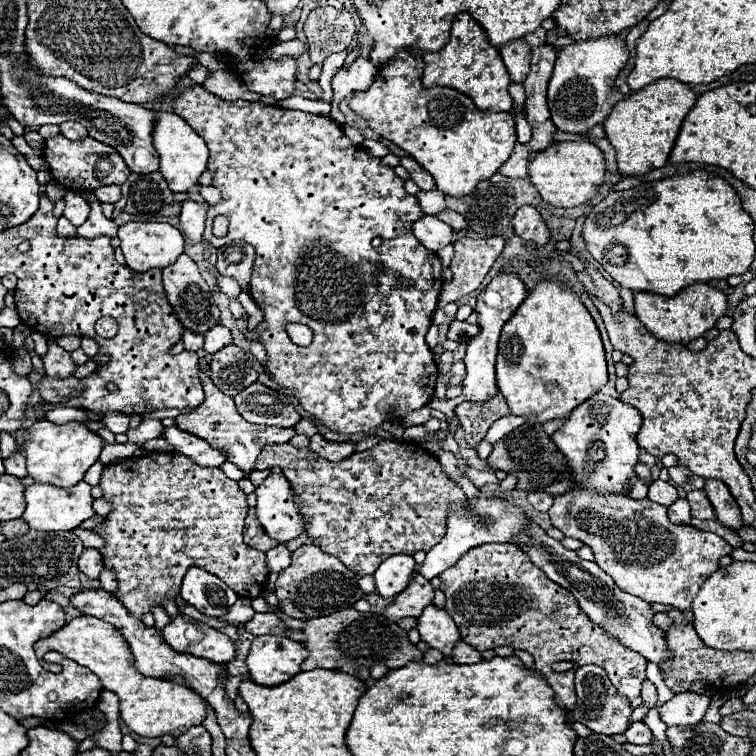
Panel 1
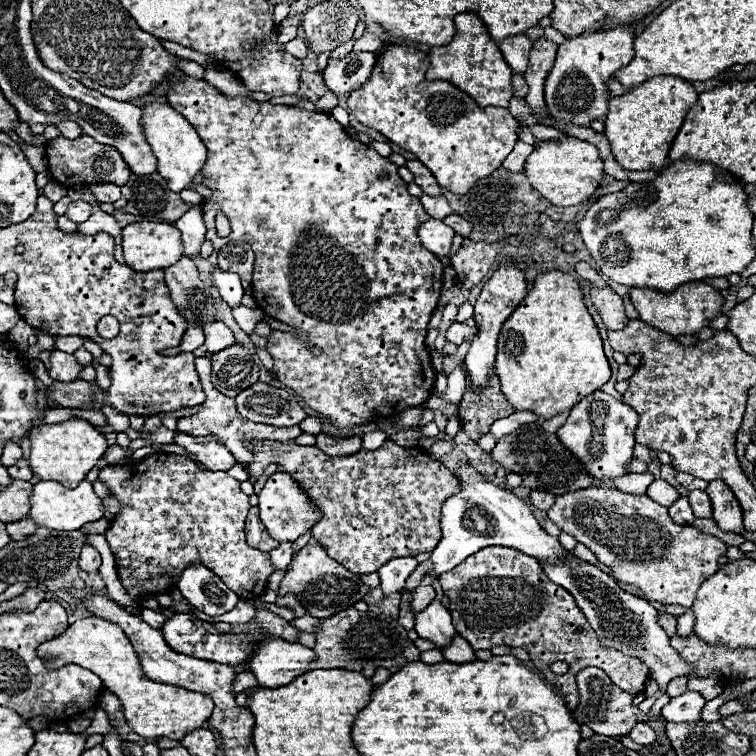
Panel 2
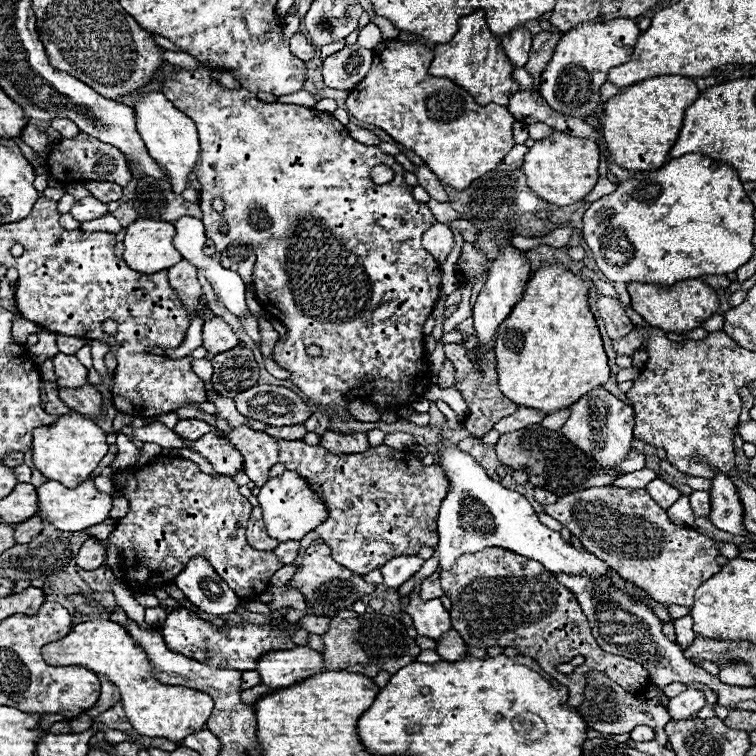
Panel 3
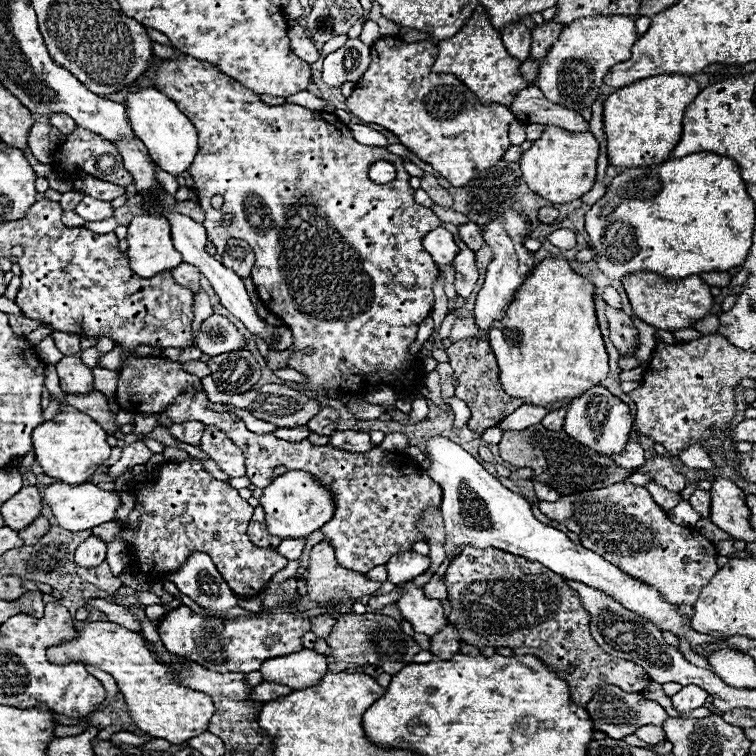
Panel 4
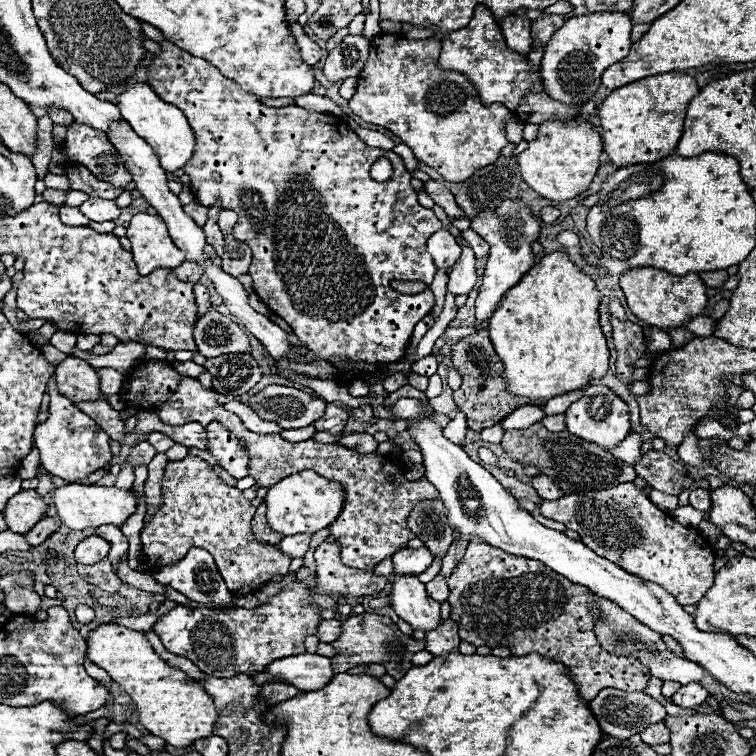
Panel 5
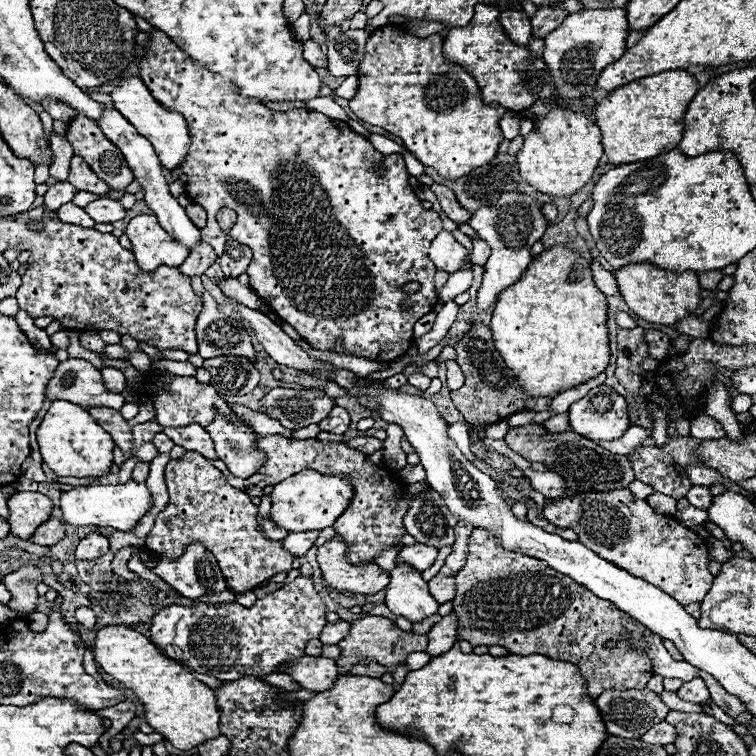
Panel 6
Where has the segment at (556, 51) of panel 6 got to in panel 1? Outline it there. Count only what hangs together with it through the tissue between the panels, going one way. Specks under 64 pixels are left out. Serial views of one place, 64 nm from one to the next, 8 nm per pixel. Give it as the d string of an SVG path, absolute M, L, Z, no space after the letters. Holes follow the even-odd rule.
M620 34L576 40L574 44L564 46L558 52L554 72L548 82L548 106L556 128L562 132L580 134L588 132L596 124L602 124L604 118L612 112L614 102L620 100L620 94L616 94L614 88L614 80L628 60L630 52L626 40L622 40Z

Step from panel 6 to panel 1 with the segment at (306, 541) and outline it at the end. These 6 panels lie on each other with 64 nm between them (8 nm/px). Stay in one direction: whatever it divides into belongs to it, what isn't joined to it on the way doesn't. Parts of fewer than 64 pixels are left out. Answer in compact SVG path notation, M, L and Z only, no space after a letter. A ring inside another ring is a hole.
M280 544L266 552L266 560L268 560L270 572L280 572L280 570L288 568L288 564L290 564L290 550L286 548L286 544Z

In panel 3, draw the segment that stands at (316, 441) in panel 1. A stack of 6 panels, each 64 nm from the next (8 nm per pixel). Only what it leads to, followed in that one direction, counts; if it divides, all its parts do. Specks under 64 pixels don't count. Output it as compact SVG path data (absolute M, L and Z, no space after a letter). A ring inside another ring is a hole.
M326 432L322 436L322 444L330 452L340 452L340 454L358 454L368 450L368 438L362 432L348 432L348 434L338 434L338 432Z

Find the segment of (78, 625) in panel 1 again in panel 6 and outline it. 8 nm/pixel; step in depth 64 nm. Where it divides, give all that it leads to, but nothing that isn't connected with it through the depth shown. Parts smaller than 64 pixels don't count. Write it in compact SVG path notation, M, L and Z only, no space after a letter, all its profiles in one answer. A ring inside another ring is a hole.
M106 626L96 634L96 662L126 688L134 690L144 704L148 724L180 748L190 750L220 736L220 710L212 688L202 684L180 662L166 658L144 634L130 626Z

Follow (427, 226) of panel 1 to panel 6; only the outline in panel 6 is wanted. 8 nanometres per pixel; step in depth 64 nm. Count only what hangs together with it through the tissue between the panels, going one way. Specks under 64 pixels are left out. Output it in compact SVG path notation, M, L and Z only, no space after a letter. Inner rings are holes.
M442 230L432 240L428 256L436 264L438 270L446 270L448 274L454 274L464 268L464 262L468 258L468 248L464 248L460 242L456 242L448 230Z

